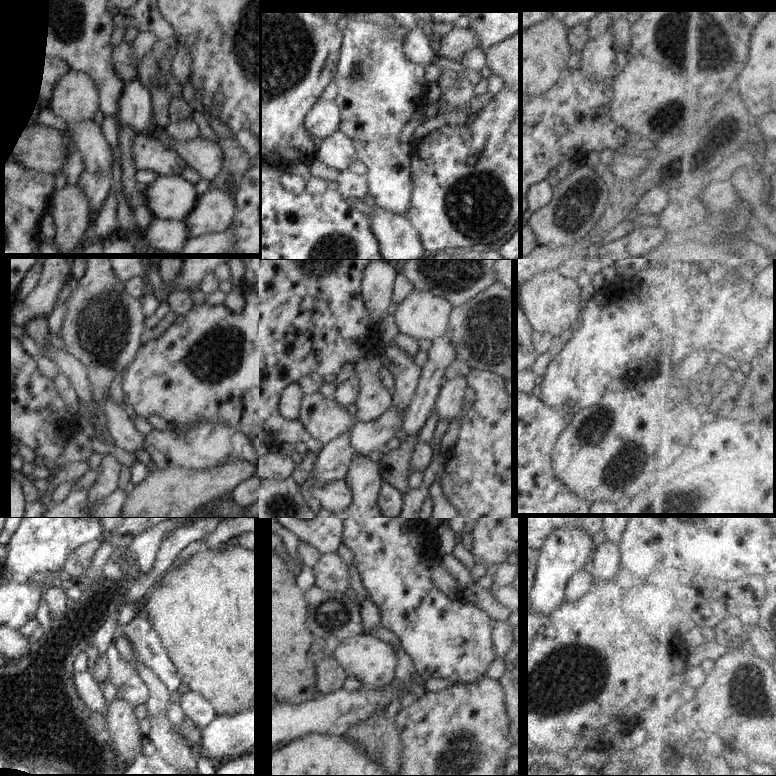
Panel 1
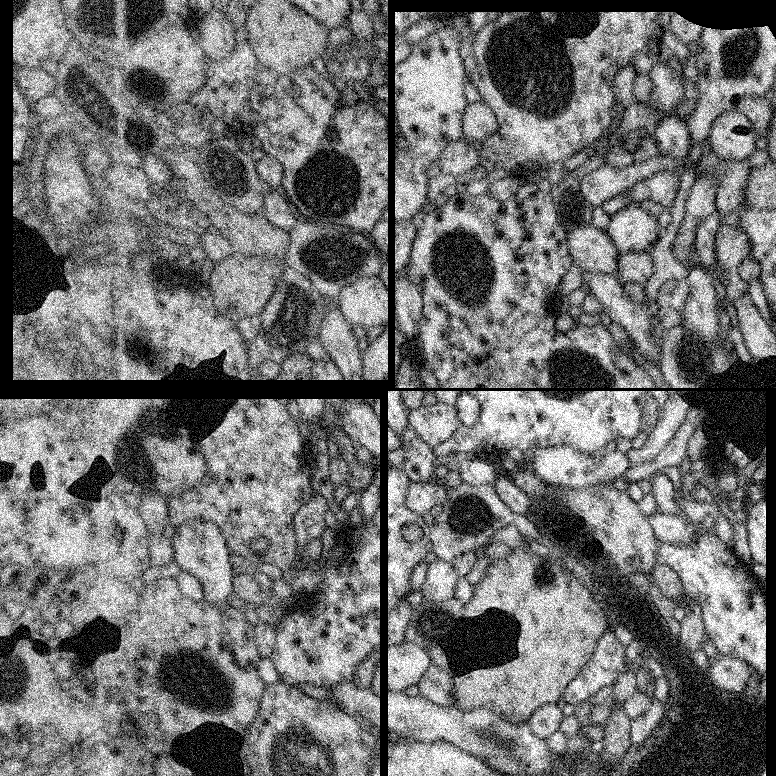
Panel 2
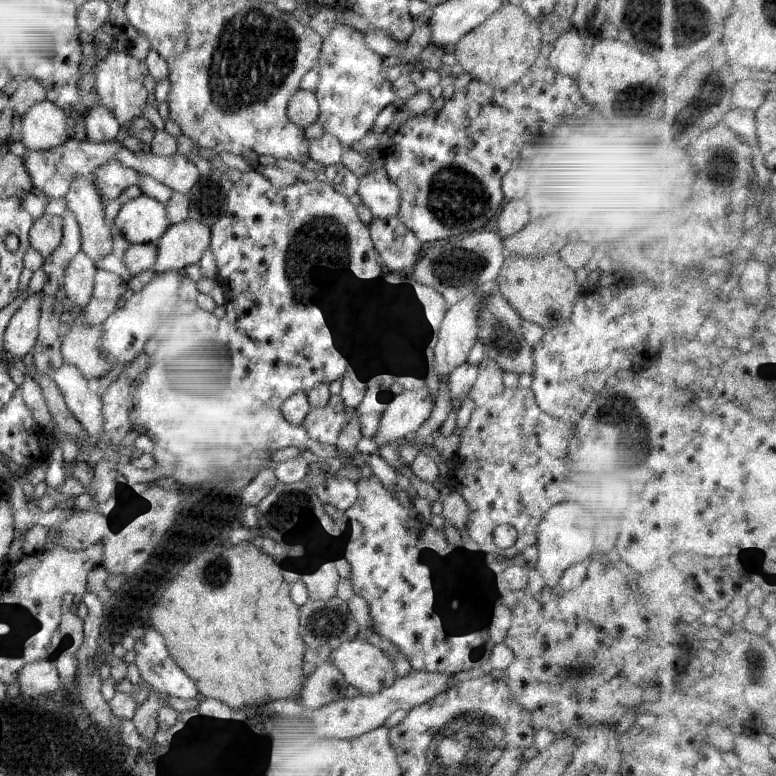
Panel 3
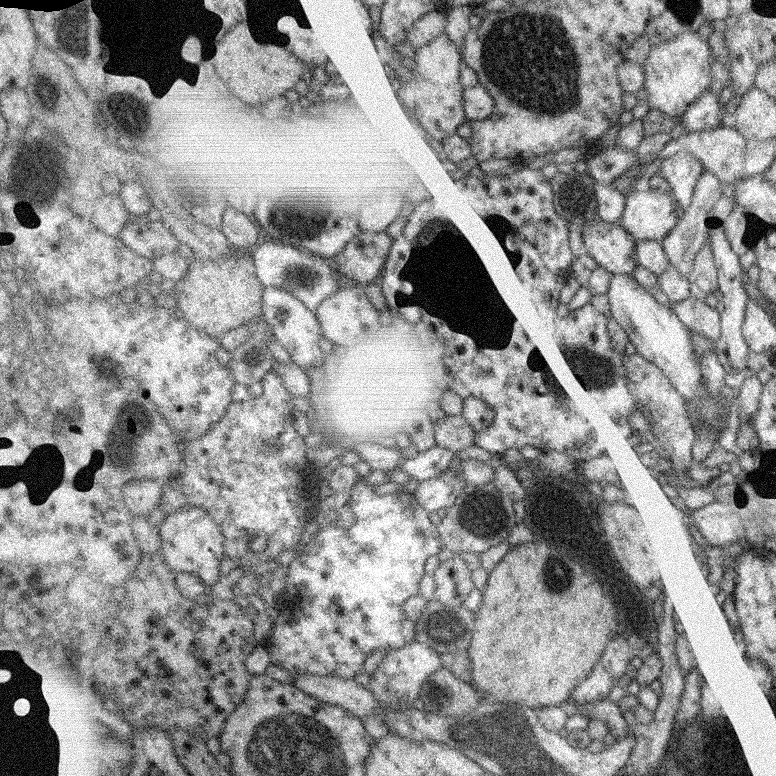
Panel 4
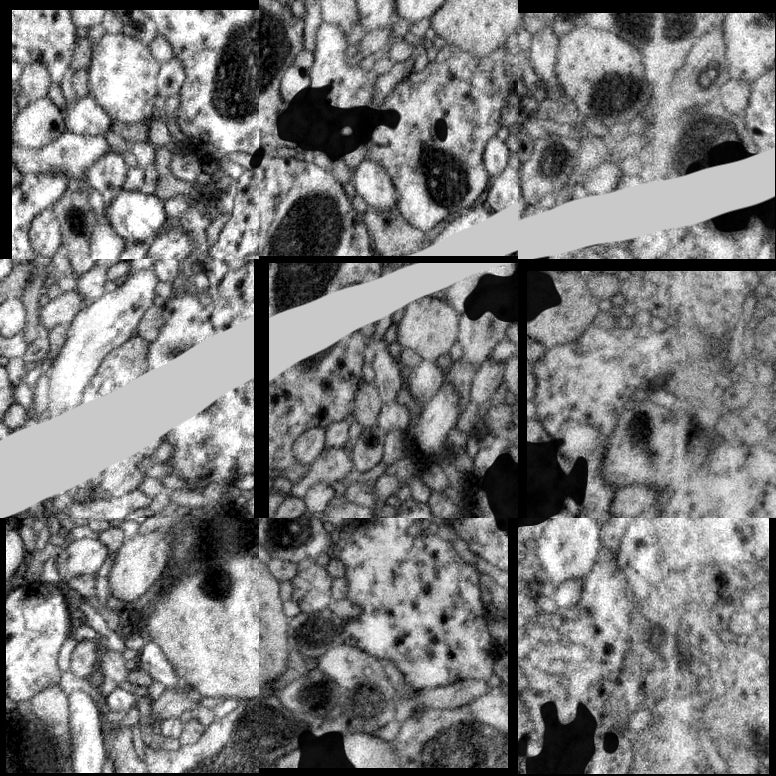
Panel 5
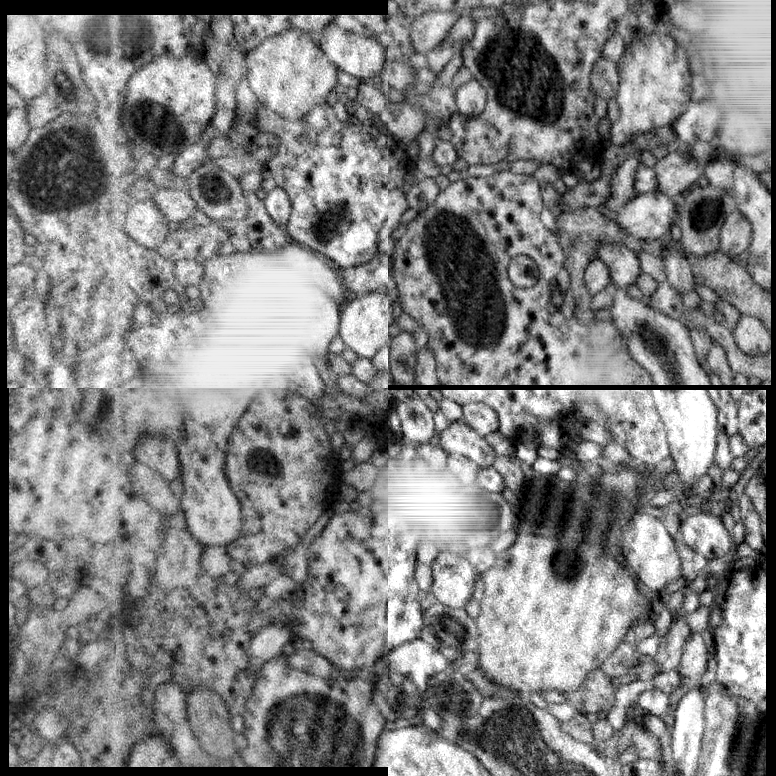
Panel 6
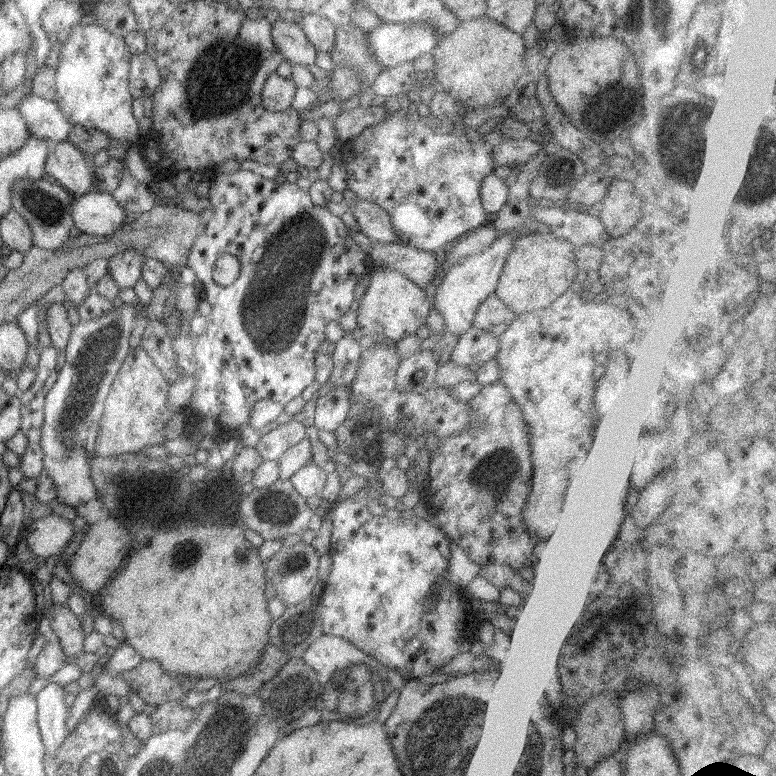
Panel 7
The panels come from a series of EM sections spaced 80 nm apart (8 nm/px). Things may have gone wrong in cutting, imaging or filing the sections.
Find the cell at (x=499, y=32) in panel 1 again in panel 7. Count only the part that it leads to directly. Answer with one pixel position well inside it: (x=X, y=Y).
(x=393, y=44)

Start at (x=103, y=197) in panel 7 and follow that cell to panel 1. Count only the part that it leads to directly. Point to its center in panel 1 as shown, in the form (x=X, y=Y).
(x=172, y=198)

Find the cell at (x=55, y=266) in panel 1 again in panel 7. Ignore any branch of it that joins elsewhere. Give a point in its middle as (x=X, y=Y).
(x=9, y=348)

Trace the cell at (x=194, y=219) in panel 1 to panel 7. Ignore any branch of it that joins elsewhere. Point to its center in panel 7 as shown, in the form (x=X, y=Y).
(x=126, y=269)

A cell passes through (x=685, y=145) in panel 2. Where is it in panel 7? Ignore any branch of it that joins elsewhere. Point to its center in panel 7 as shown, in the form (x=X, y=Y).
(x=45, y=120)

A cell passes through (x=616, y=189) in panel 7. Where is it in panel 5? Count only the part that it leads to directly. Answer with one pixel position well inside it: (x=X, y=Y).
(x=649, y=242)

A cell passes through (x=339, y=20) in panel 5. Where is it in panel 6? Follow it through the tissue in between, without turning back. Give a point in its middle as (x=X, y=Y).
(x=428, y=31)

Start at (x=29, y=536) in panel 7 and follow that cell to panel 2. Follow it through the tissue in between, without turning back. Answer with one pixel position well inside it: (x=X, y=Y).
(x=676, y=530)

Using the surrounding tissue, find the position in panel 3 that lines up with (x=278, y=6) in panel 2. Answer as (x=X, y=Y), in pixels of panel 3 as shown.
(x=510, y=15)

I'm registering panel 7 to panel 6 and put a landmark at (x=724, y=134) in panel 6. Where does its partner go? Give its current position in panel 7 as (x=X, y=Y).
(x=27, y=132)

